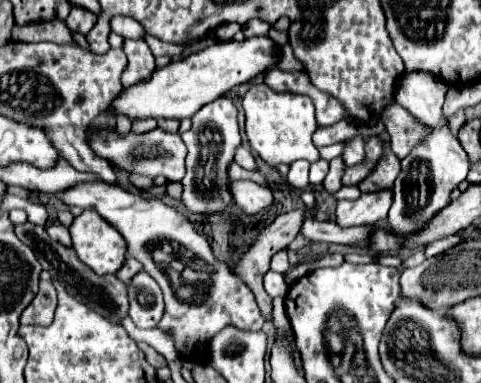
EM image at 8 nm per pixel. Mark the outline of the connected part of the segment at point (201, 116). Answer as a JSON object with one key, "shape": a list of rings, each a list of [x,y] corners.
{"shape":[[[222,96],[204,108],[200,108],[192,118],[192,130],[182,134],[182,140],[188,148],[186,156],[186,176],[182,178],[182,204],[186,210],[194,214],[222,214],[232,206],[230,194],[230,178],[228,166],[234,162],[236,148],[240,146],[240,130],[238,130],[238,112],[230,98]]]}

